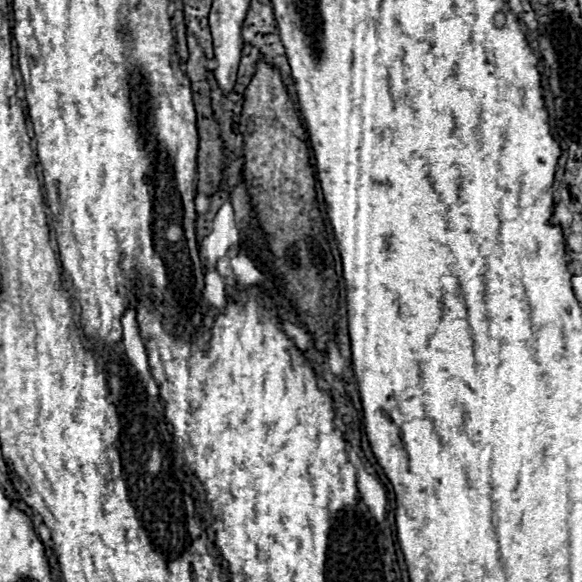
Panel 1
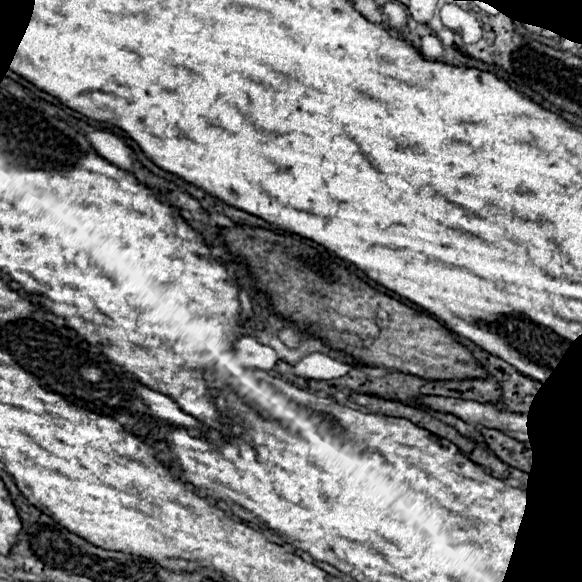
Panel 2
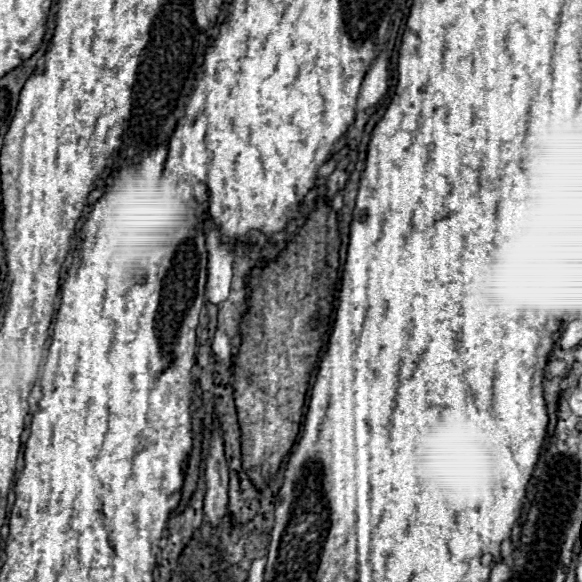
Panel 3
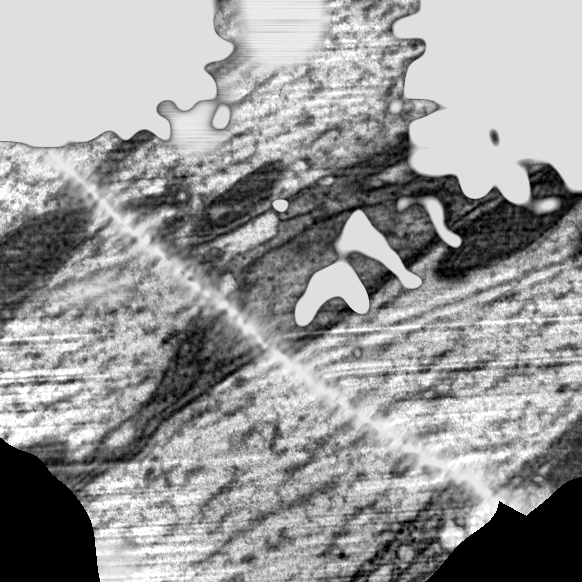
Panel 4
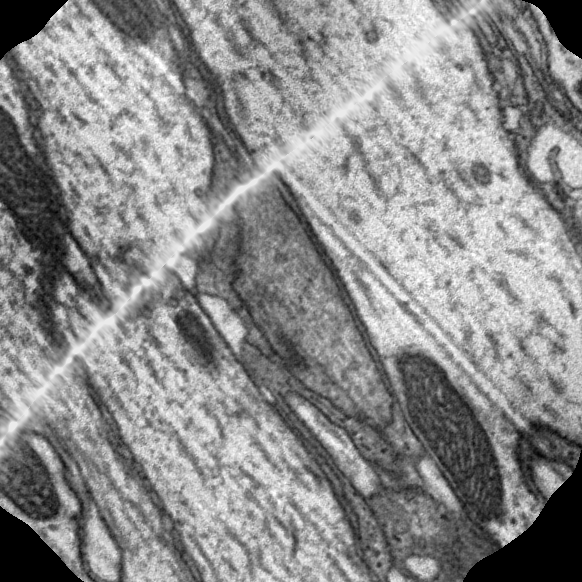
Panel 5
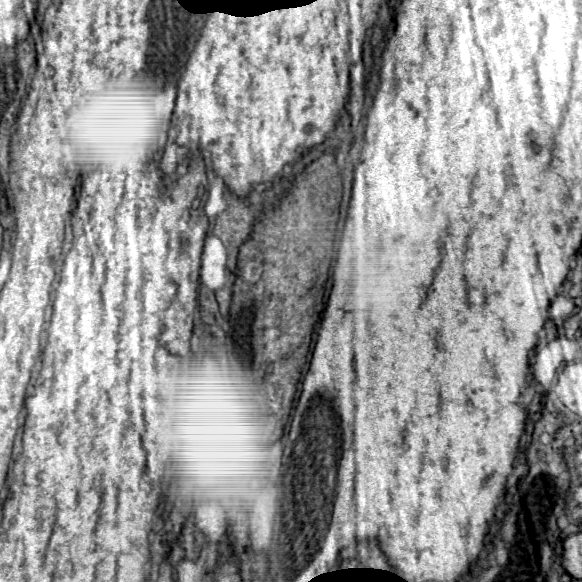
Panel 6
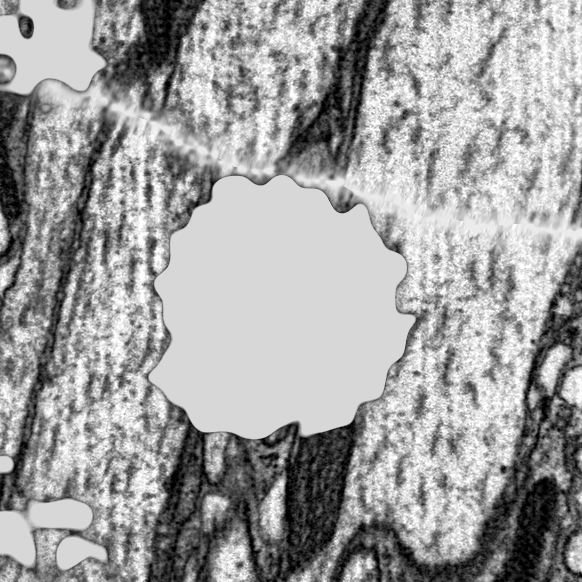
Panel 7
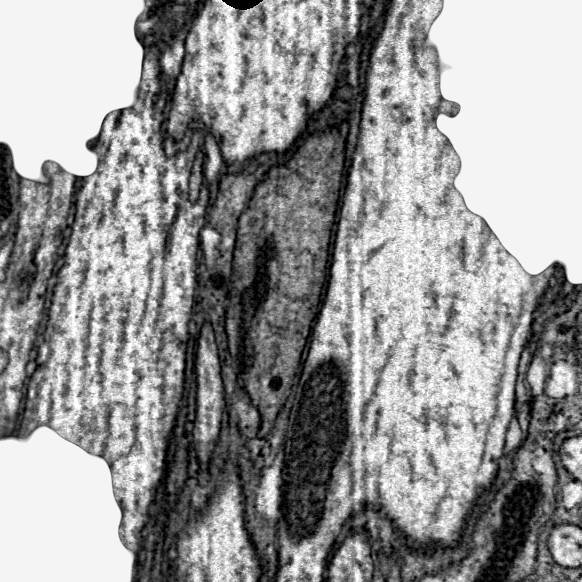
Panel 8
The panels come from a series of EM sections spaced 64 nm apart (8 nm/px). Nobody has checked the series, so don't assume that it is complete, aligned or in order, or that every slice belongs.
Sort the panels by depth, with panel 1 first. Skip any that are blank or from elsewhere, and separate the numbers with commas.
1, 2, 3, 4, 5, 6, 7, 8

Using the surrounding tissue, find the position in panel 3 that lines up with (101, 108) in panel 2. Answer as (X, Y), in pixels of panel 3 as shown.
(413, 68)

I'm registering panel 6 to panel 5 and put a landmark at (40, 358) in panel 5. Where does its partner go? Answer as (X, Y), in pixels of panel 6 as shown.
(69, 170)

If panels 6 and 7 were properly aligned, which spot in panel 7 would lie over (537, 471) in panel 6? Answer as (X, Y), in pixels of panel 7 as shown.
(545, 473)

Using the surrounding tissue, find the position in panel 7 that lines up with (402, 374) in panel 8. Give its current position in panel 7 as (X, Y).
(410, 376)

